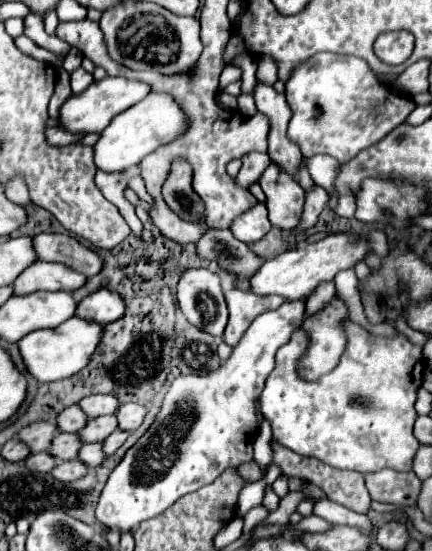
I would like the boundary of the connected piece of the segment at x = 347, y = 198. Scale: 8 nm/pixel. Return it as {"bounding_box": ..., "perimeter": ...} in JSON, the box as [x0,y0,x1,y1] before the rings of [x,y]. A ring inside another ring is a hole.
{"bounding_box":[334,195,356,217],"perimeter":[[[340,195],[334,213],[340,217],[354,217],[354,211],[356,211],[356,197],[354,195]]]}

